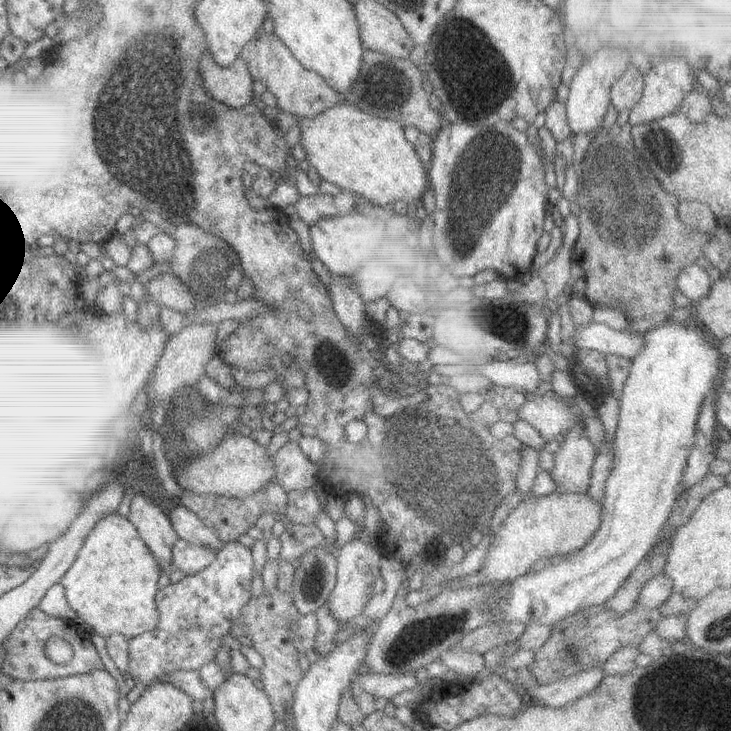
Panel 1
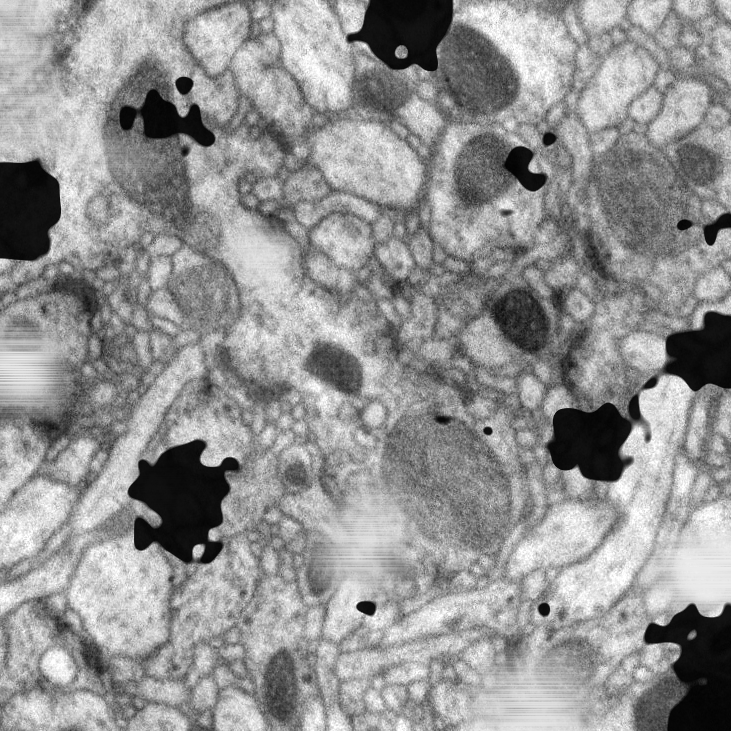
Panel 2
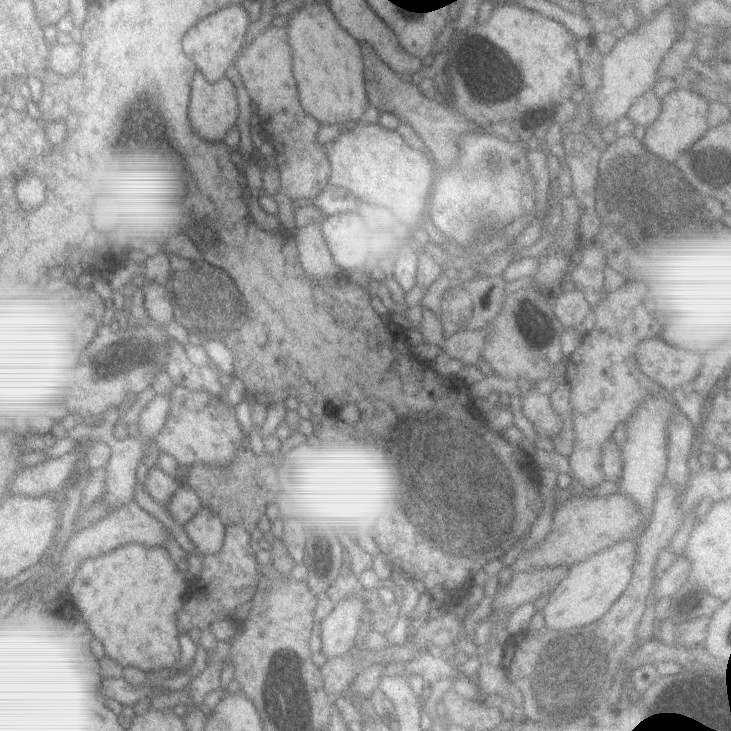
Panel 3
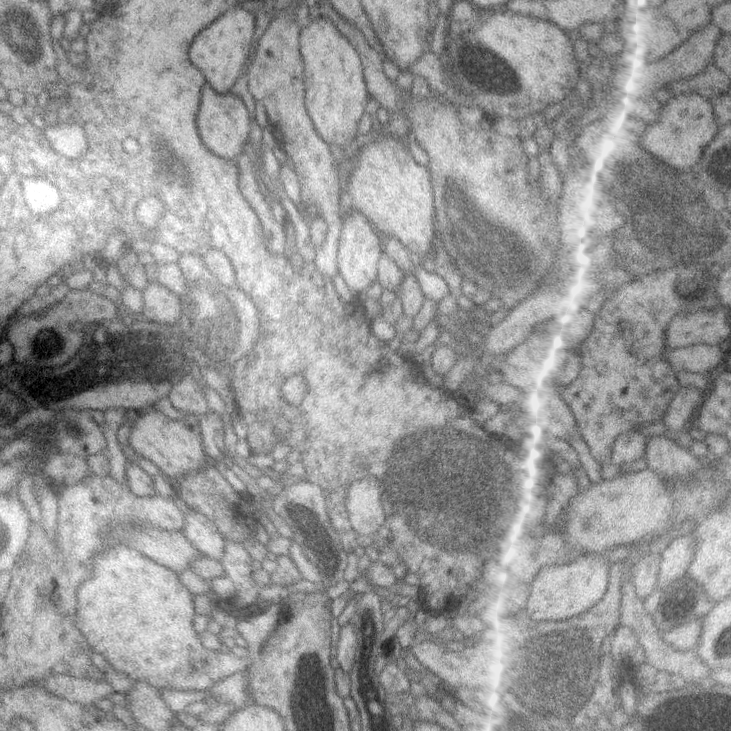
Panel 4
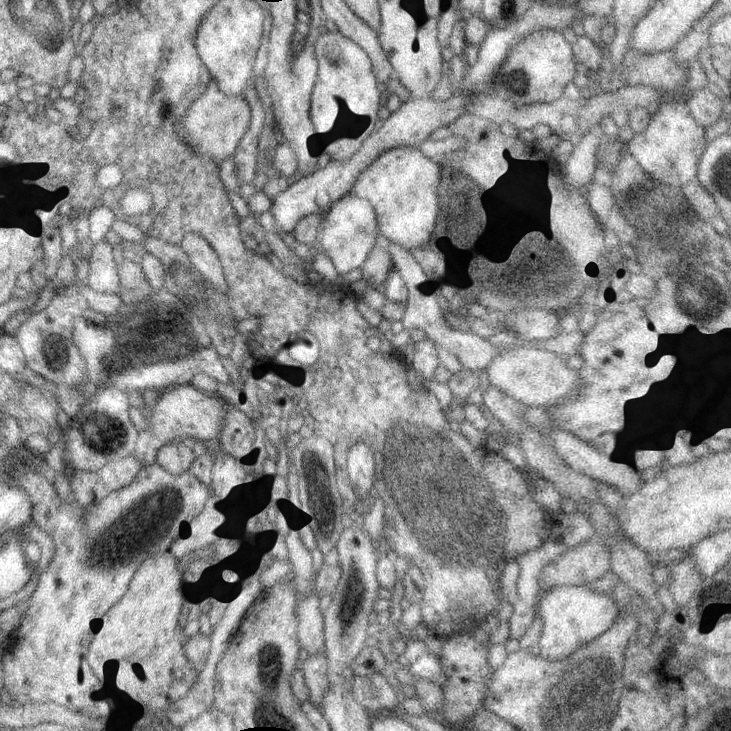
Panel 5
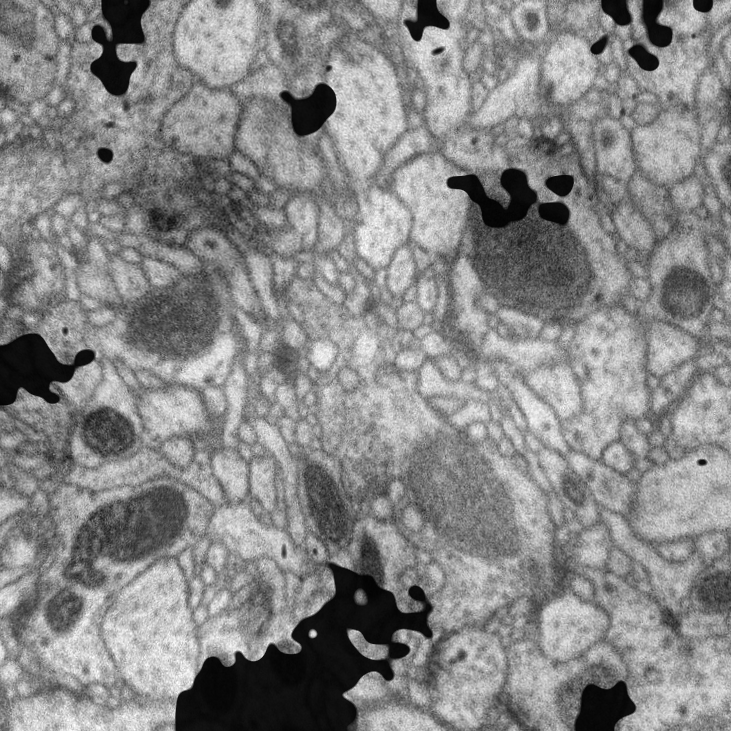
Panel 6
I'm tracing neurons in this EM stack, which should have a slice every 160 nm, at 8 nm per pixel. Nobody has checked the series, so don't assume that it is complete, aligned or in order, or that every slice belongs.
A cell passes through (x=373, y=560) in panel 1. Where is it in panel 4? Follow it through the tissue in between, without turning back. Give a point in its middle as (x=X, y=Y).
(x=345, y=655)

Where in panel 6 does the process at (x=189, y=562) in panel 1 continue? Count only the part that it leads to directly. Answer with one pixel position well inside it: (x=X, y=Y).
(x=233, y=472)

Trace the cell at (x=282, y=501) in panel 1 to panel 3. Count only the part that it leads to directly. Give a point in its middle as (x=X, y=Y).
(x=239, y=493)

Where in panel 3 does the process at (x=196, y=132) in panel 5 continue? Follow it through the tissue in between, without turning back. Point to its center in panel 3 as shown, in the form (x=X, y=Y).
(x=213, y=107)

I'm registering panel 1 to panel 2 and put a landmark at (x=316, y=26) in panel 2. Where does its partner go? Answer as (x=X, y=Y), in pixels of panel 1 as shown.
(x=328, y=19)

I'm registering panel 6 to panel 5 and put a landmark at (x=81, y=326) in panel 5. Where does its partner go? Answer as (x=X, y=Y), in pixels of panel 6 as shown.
(x=80, y=325)

